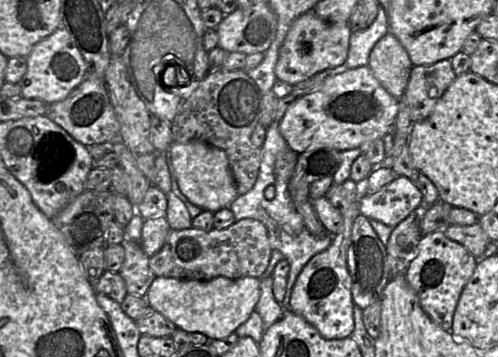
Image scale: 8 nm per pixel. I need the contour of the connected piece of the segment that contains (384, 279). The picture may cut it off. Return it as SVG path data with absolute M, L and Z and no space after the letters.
M359 214L352 227L351 242L348 248L348 270L352 278L352 300L361 309L381 300L385 286L389 281L389 263L386 246L381 242L368 219Z

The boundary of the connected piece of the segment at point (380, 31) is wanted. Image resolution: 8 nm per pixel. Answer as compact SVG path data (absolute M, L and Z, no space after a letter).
M381 4L374 22L365 29L353 30L345 62L348 68L367 66L374 45L389 32L388 17Z

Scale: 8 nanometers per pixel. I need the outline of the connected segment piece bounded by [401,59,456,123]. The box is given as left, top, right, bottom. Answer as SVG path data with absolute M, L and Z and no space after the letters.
M450 59L440 60L431 65L413 66L408 85L401 98L408 107L410 119L413 123L422 121L431 114L435 105L455 78L456 74Z

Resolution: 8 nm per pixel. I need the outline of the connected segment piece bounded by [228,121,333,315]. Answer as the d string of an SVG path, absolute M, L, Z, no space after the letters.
M273 121L267 128L266 138L261 149L261 164L259 174L252 189L238 195L228 208L237 220L251 218L261 221L267 228L270 244L273 250L278 250L290 265L286 295L282 301L283 313L289 309L290 298L294 284L307 262L316 254L326 250L332 243L333 236L327 233L317 237L305 227L302 216L297 212L288 190L288 183L277 181L275 177L275 162L277 154L289 146L279 131L279 122Z

